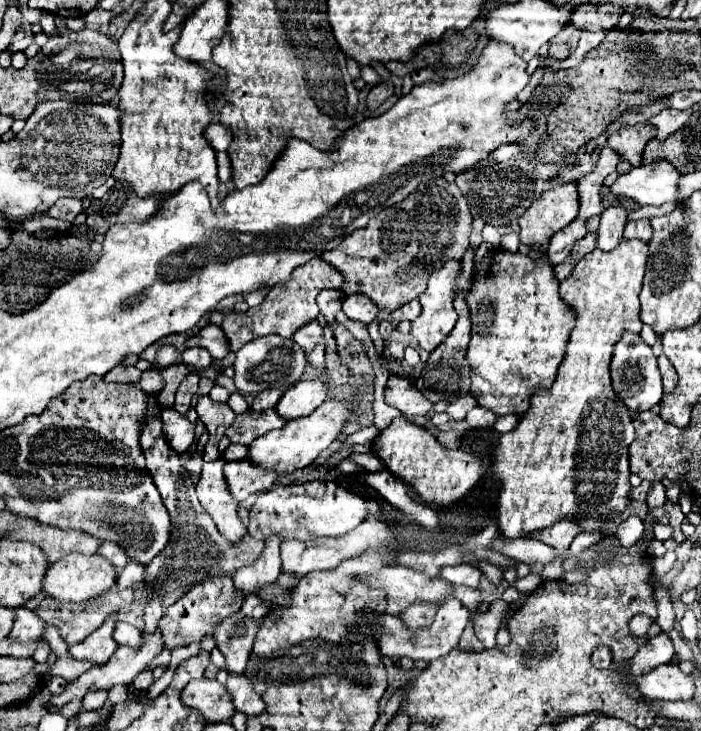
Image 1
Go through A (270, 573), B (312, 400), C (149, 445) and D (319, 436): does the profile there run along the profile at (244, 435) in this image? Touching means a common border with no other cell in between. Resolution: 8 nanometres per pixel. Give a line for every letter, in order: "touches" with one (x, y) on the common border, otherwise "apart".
A: apart
B: touches (279, 415)
C: apart
D: touches (267, 432)

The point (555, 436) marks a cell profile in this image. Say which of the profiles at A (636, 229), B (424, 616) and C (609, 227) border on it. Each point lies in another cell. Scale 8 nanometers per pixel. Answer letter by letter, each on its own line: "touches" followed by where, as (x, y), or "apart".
A: touches (636, 239)
B: apart
C: touches (608, 251)

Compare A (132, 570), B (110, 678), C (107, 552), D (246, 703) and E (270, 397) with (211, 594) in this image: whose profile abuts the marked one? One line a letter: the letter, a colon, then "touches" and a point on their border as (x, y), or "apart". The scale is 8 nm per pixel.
A: apart
B: touches (160, 638)
C: apart
D: apart
E: apart

